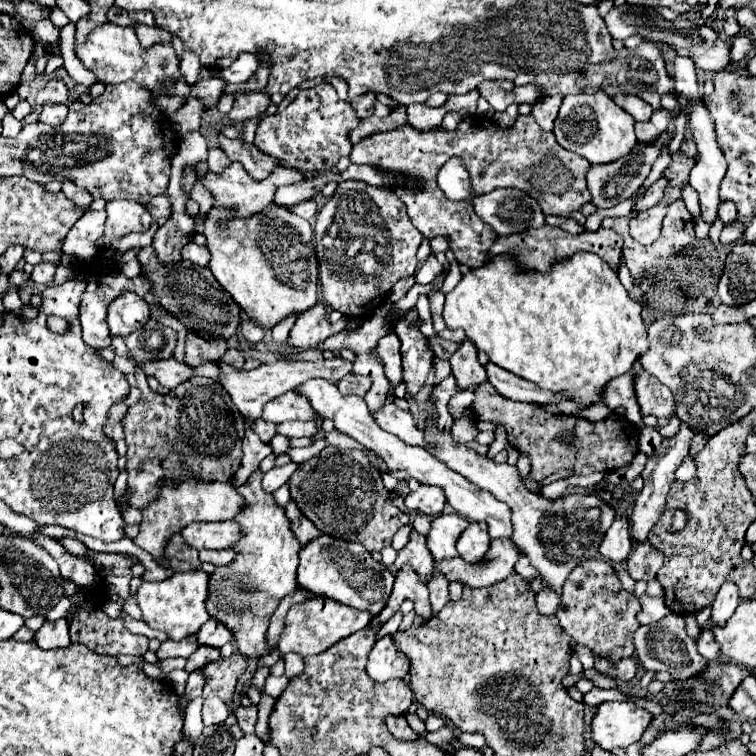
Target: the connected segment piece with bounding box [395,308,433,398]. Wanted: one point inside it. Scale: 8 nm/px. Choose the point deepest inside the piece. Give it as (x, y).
(417, 355)

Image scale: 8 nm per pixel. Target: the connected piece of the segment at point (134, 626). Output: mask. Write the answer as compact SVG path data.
M121 612L121 618L123 618L127 630L133 632L133 634L143 634L143 636L147 636L147 638L159 638L161 642L167 638L163 632L157 632L157 630L149 628L149 626L145 624L145 620L135 620L135 618L131 618L127 612Z

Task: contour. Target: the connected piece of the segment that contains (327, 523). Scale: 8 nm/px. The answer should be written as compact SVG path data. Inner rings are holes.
M325 446L319 456L311 458L309 462L303 462L301 468L289 478L291 498L297 502L301 512L325 534L339 536L347 542L361 542L369 552L383 550L391 544L395 532L409 524L409 516L401 512L399 508L393 508L389 500L389 492L383 486L383 480L379 472L367 462L367 456L363 450L337 450L333 446Z

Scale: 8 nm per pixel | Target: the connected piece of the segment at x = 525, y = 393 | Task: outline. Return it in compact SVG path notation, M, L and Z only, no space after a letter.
M492 362L484 366L487 372L487 381L505 398L513 398L513 400L521 400L521 402L537 402L537 404L555 404L555 402L567 400L565 394L553 394L549 390L535 388L535 384L531 384L529 380L523 380Z

